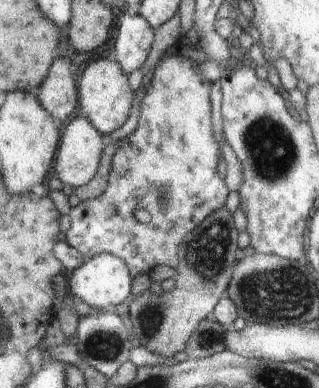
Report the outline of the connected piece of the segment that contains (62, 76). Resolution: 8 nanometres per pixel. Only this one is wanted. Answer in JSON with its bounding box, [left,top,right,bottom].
[36,57,79,122]

